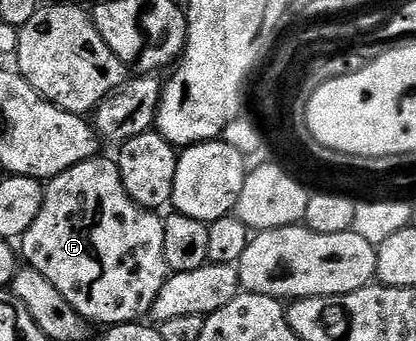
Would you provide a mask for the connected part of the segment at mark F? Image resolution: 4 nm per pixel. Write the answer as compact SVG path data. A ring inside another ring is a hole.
M94 157L48 180L43 209L19 240L24 262L35 268L90 325L136 323L148 316L159 289L171 272L163 257L164 218L141 207L123 189L119 169L112 158Z

